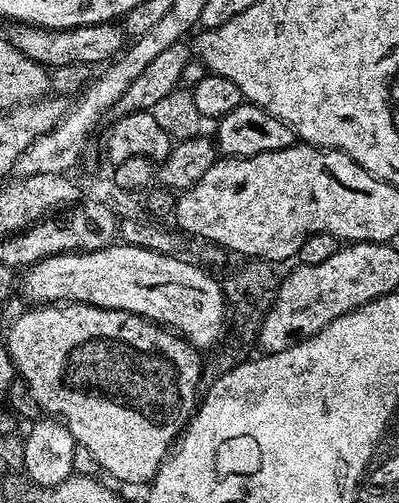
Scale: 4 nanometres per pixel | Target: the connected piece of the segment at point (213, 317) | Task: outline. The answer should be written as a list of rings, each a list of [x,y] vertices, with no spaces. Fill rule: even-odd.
[[[113,242],[93,252],[63,252],[27,265],[24,277],[19,277],[18,292],[32,306],[75,302],[132,312],[183,336],[197,350],[215,349],[226,335],[226,301],[221,281],[180,258],[123,242]]]

